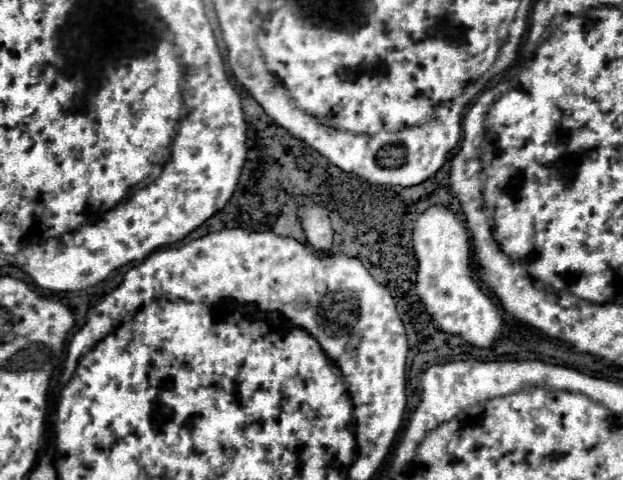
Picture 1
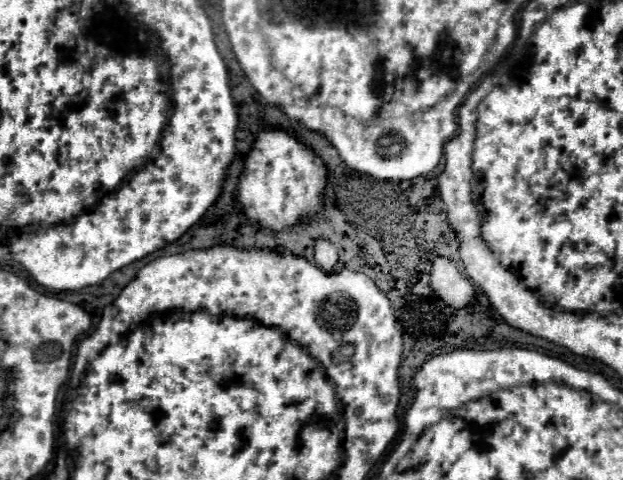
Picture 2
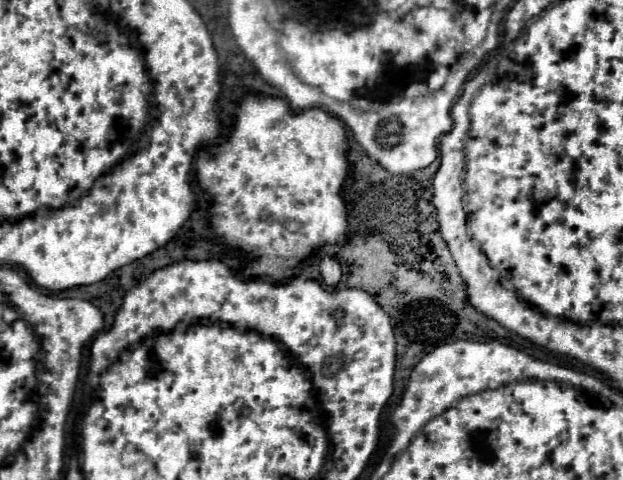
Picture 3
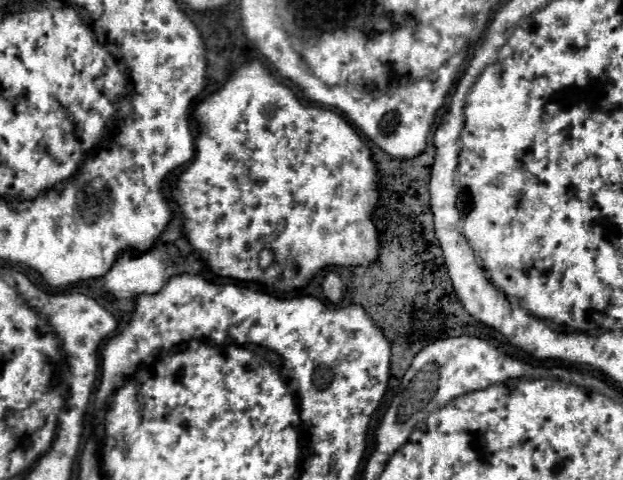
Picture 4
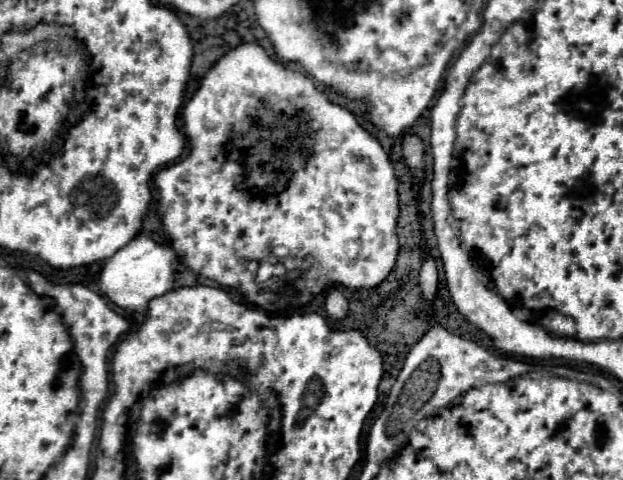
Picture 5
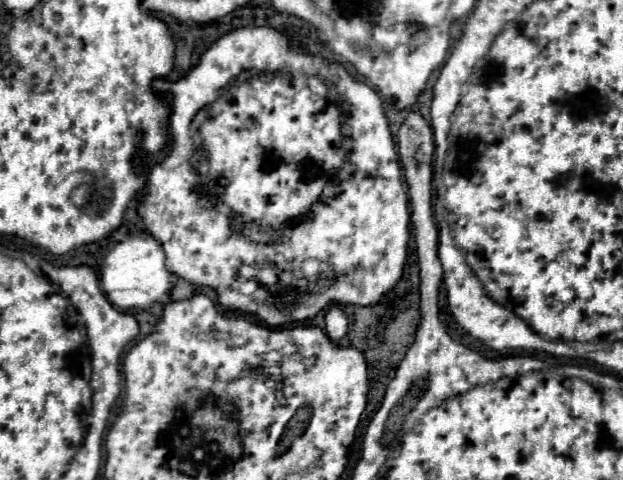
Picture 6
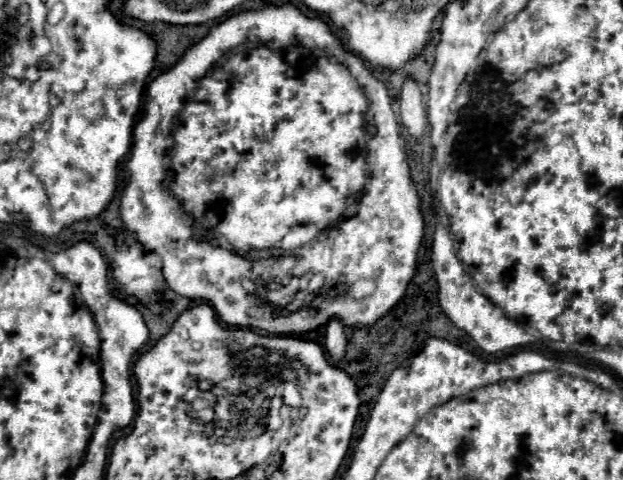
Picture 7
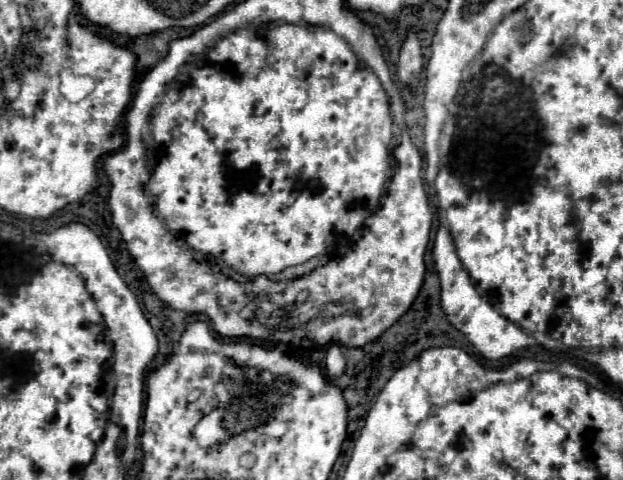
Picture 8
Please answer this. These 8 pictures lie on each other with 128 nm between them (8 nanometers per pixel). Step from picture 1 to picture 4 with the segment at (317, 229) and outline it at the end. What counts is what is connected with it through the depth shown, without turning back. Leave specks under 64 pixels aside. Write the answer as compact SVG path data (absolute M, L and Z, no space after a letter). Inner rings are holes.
M328 272L324 276L324 282L322 282L322 290L324 290L324 296L330 304L340 304L346 288L344 288L344 282L342 278L336 274L336 272Z

